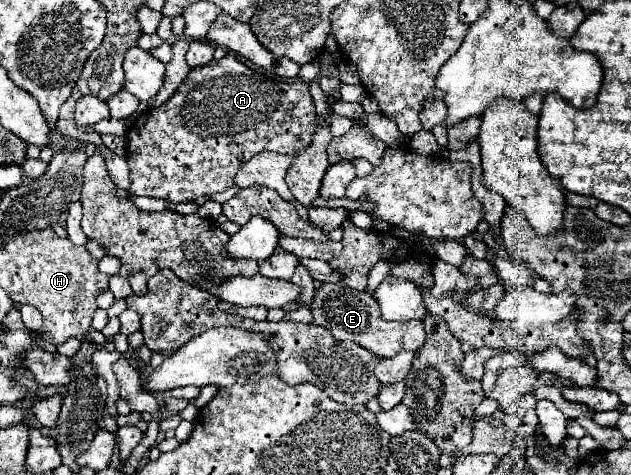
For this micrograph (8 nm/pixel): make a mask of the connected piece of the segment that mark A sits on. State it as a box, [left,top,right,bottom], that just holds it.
[127,55,315,203]

